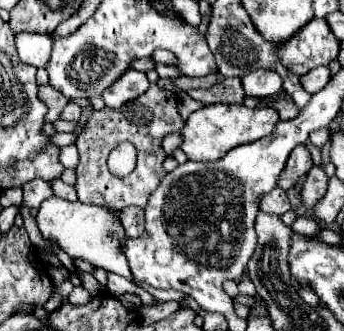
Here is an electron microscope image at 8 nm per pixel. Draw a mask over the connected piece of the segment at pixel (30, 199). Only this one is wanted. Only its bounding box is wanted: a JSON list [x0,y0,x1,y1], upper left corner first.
[23,179,53,209]

